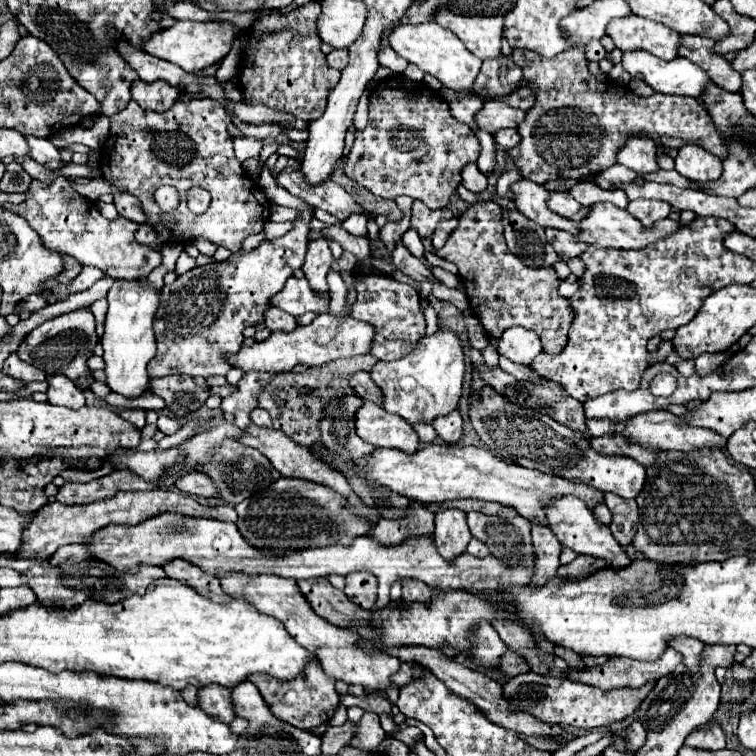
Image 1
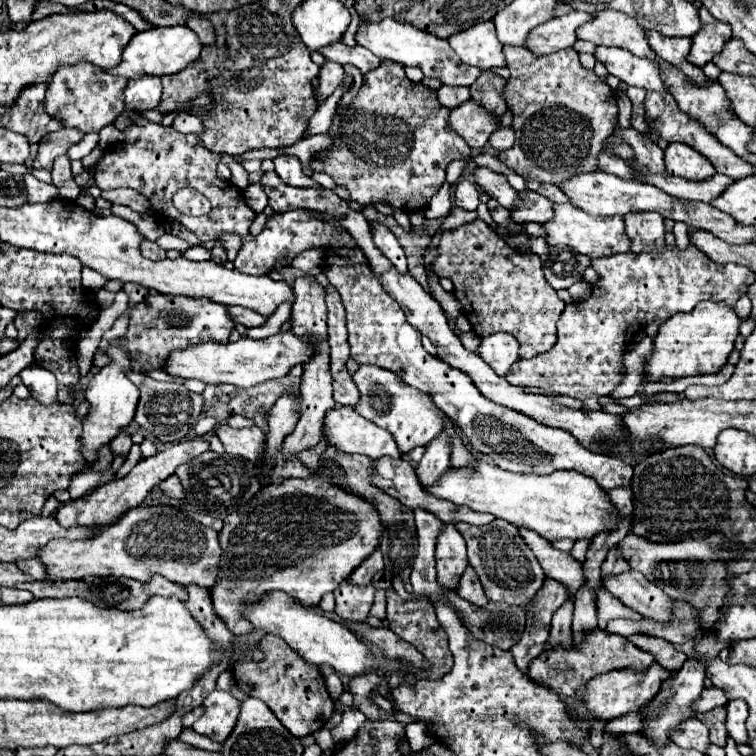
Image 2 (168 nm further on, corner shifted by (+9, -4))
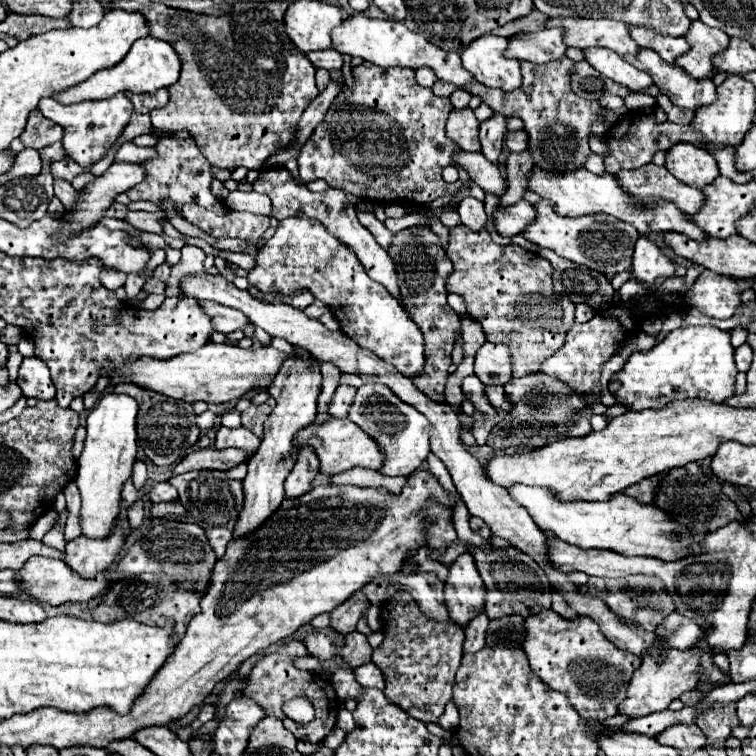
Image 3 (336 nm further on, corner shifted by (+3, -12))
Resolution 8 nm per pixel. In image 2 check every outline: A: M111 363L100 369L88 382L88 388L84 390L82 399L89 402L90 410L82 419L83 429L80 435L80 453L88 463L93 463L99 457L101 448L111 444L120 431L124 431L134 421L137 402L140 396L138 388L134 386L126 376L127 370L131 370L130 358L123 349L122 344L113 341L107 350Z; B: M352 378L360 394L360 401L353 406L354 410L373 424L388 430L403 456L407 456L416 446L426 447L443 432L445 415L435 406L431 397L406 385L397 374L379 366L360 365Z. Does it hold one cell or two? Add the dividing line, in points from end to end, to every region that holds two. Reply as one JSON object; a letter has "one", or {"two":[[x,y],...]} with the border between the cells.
{"A":"one","B":"one"}

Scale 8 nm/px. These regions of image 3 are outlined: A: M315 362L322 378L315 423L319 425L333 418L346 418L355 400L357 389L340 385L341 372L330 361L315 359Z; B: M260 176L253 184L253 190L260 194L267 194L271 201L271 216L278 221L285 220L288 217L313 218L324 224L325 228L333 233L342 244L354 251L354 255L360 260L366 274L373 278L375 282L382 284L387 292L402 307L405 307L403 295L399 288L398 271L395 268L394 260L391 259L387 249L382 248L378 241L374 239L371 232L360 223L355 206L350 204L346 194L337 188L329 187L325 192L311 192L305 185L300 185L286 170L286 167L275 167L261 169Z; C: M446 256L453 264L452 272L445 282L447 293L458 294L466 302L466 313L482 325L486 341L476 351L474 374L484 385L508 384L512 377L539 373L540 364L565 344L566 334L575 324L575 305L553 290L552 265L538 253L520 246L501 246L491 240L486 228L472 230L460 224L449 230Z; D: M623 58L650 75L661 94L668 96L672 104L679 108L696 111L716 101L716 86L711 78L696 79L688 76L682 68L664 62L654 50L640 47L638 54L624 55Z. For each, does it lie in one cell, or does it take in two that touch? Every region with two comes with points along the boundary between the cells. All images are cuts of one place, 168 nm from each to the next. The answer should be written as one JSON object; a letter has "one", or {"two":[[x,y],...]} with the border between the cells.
{"A":{"two":[[339,384],[331,397],[327,410],[333,417]]},"B":"one","C":{"two":[[486,341],[501,342],[509,348],[512,376]]},"D":"one"}

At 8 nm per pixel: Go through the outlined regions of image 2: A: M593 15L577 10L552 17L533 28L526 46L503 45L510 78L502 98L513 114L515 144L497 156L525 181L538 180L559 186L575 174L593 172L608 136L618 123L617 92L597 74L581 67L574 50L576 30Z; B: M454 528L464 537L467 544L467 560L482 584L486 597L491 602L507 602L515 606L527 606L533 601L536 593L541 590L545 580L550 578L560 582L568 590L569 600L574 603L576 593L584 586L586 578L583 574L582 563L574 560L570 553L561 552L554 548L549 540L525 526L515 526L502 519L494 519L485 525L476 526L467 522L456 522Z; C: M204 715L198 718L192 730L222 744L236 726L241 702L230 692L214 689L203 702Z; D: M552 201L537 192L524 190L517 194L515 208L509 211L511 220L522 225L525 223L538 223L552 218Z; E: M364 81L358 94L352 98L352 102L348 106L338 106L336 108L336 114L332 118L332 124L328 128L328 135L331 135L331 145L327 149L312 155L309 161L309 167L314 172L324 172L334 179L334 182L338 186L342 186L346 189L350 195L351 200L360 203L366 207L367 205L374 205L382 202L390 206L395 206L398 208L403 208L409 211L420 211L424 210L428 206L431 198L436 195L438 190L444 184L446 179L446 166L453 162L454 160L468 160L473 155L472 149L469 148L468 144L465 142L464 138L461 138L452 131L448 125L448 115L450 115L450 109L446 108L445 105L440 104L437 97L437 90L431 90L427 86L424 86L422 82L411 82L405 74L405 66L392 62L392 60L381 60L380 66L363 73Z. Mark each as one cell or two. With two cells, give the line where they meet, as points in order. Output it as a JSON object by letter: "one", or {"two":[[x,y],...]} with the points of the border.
{"A":{"two":[[524,47],[537,55],[570,47]]},"B":{"two":[[517,526],[518,534],[547,577]]},"C":"one","D":"one","E":"one"}

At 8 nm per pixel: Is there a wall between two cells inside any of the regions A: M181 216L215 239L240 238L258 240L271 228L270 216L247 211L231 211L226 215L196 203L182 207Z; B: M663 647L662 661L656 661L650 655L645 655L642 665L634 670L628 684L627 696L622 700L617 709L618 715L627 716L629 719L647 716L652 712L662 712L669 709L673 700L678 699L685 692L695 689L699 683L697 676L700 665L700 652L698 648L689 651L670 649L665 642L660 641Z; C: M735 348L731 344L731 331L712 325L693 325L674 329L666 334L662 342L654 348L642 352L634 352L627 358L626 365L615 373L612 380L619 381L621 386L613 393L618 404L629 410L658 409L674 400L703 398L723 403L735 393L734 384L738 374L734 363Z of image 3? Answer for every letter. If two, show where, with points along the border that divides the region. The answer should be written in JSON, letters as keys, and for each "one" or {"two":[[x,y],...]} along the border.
{"A":"one","B":"one","C":"one"}

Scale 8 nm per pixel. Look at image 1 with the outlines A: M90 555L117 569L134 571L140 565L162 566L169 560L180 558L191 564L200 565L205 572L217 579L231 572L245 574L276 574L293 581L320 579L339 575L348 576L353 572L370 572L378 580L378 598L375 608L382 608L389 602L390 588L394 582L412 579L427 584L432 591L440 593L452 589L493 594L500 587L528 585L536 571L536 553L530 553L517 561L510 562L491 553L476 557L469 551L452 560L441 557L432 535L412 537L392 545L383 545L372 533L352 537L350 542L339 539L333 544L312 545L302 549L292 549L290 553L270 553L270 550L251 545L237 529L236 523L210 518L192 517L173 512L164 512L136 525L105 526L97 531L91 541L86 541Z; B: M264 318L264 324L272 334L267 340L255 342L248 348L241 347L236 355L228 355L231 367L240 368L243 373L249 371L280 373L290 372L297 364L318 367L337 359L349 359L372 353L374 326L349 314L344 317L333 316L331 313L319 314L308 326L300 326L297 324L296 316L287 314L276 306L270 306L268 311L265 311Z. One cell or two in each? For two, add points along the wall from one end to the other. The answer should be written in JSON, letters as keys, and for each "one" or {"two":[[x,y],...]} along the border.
{"A":"one","B":{"two":[[299,325],[292,331],[279,330],[272,332]]}}

